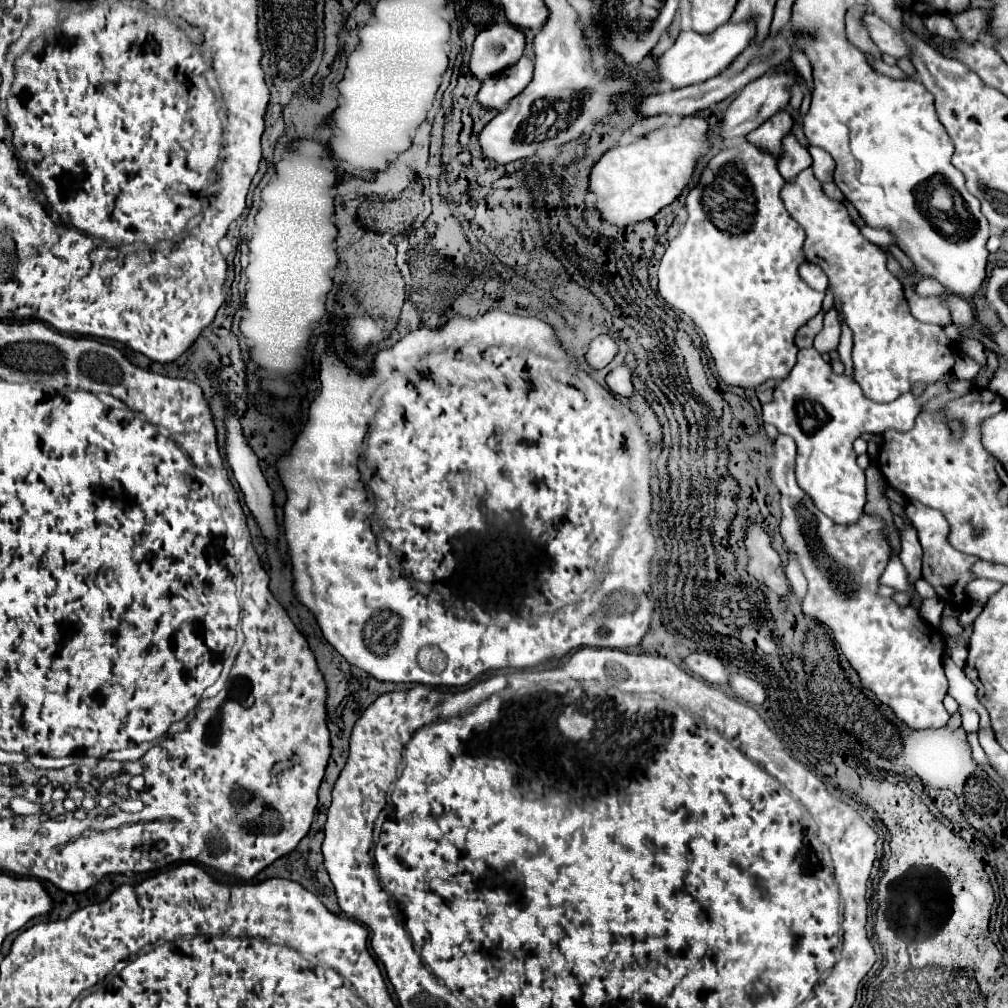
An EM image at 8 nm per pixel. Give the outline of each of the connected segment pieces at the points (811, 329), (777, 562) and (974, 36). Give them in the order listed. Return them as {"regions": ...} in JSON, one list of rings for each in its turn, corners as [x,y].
{"regions":[[[[819,311],[809,323],[805,323],[805,325],[799,329],[799,333],[797,333],[797,337],[795,337],[797,347],[811,347],[811,345],[813,345],[815,335],[817,335],[817,333],[821,331],[821,327],[823,327],[823,315],[825,315],[825,311]]],[[[751,525],[747,529],[747,539],[745,539],[747,551],[749,551],[749,565],[747,571],[755,579],[763,581],[769,585],[775,593],[781,597],[787,597],[787,581],[785,573],[781,569],[781,559],[777,551],[771,547],[771,537],[763,529],[763,525]]],[[[969,9],[959,15],[951,15],[957,31],[961,33],[963,43],[973,43],[979,39],[981,29],[987,25],[987,11],[985,9]]]]}

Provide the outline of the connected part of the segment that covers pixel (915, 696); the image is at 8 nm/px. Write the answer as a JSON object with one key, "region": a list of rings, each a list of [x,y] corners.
{"region":[[[779,435],[777,441],[775,441],[775,453],[773,453],[773,465],[771,465],[773,483],[777,485],[777,489],[779,489],[779,493],[781,493],[781,523],[779,523],[779,533],[781,533],[781,537],[783,537],[785,551],[795,555],[795,559],[797,559],[799,565],[801,565],[801,571],[803,571],[803,575],[805,575],[805,579],[807,579],[807,595],[805,595],[805,599],[803,599],[803,611],[805,611],[807,615],[819,619],[823,625],[827,625],[827,627],[833,631],[835,641],[839,643],[841,651],[843,651],[845,657],[849,659],[851,667],[859,673],[863,685],[865,685],[867,689],[871,689],[881,703],[889,705],[889,707],[895,711],[895,715],[897,715],[907,727],[911,727],[911,729],[929,729],[929,727],[939,729],[939,727],[945,727],[947,721],[949,721],[949,717],[951,717],[951,715],[945,711],[945,707],[943,707],[943,697],[947,695],[947,679],[945,679],[945,673],[943,673],[945,637],[941,635],[941,631],[939,631],[937,627],[931,627],[929,623],[925,623],[925,621],[919,617],[919,611],[915,611],[911,605],[899,607],[891,597],[881,597],[881,595],[877,593],[877,589],[879,589],[879,577],[883,575],[883,571],[885,571],[885,567],[887,567],[887,563],[889,563],[889,557],[891,557],[891,553],[893,553],[893,549],[891,549],[891,545],[889,545],[889,541],[887,541],[887,523],[885,523],[881,517],[877,517],[877,515],[867,515],[867,513],[861,515],[861,519],[857,521],[857,525],[837,525],[837,523],[833,523],[827,515],[823,515],[823,513],[813,505],[811,497],[797,485],[797,481],[795,481],[795,455],[797,455],[795,441],[793,441],[791,437],[787,437],[787,435]]]}

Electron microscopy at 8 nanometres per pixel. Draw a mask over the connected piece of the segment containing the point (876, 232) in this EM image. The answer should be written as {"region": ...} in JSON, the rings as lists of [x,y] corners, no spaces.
{"region":[[[867,223],[861,227],[861,233],[871,241],[877,243],[881,247],[889,247],[889,245],[897,245],[897,239],[893,237],[893,233],[889,229],[873,229]]]}

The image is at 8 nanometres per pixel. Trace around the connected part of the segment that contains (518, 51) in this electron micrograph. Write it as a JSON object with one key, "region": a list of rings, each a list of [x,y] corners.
{"region":[[[491,25],[481,31],[473,43],[471,73],[485,81],[509,65],[515,65],[525,49],[525,33],[515,25]]]}

